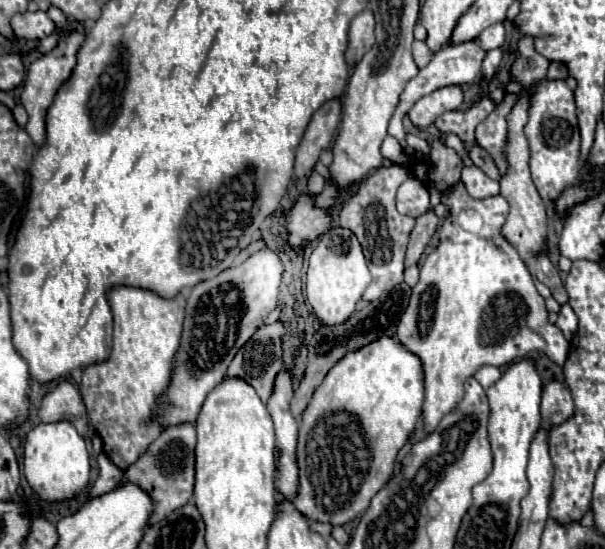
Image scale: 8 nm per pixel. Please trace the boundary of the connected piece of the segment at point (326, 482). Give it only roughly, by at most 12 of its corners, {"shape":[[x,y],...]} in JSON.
{"shape":[[389,336],[341,358],[299,422],[295,508],[343,526],[423,404]]}

